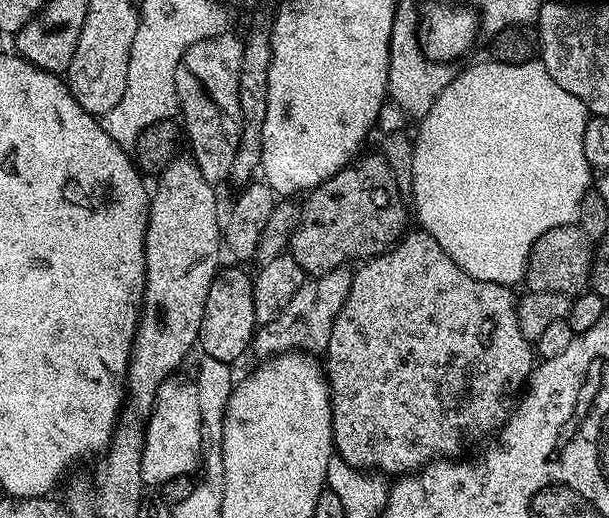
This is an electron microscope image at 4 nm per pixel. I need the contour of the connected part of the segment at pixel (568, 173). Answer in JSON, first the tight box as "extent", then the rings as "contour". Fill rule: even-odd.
{"extent":[410,59,592,286],"contour":[[[487,59],[486,64],[474,64],[471,68],[466,68],[463,72],[459,71],[454,77],[454,81],[448,86],[444,86],[444,90],[440,94],[440,98],[436,98],[436,102],[432,102],[432,110],[428,110],[428,114],[421,117],[418,128],[418,136],[413,137],[414,157],[412,158],[412,170],[410,171],[410,186],[412,189],[412,197],[414,196],[414,204],[412,200],[412,208],[418,211],[418,220],[421,231],[432,234],[432,238],[436,238],[436,242],[440,242],[440,246],[444,246],[444,250],[452,258],[452,262],[456,262],[468,274],[472,274],[472,278],[480,278],[484,282],[496,282],[507,286],[518,286],[526,279],[526,267],[530,261],[530,247],[536,243],[548,230],[552,230],[556,226],[568,226],[575,223],[579,218],[578,207],[582,204],[582,199],[586,196],[586,191],[590,188],[590,176],[592,177],[592,169],[588,158],[584,158],[584,126],[588,119],[588,113],[584,102],[580,102],[580,98],[576,98],[576,94],[568,94],[568,90],[560,90],[560,86],[556,86],[556,82],[552,82],[552,78],[548,74],[548,70],[537,59],[529,60],[523,64],[501,64],[495,60]]]}

